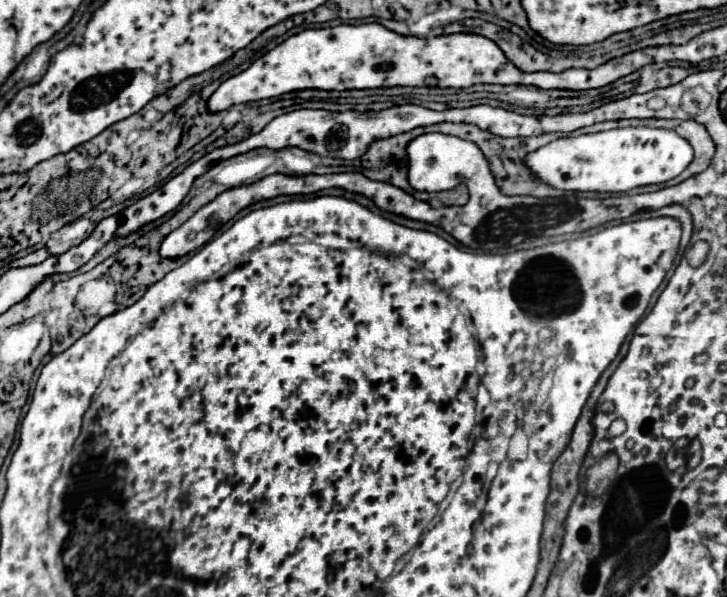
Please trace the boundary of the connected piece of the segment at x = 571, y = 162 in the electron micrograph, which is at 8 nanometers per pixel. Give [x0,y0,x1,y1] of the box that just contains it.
[525,126,691,192]

